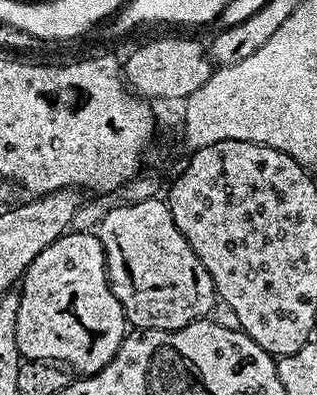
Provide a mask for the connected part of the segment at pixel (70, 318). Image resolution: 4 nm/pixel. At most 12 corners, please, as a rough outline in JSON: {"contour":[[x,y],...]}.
{"contour":[[67,232],[20,282],[26,360],[100,372],[126,313],[97,233]]}

